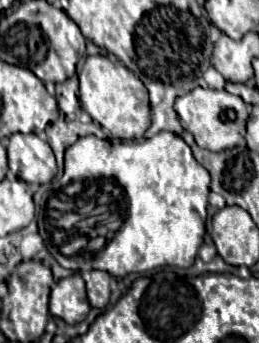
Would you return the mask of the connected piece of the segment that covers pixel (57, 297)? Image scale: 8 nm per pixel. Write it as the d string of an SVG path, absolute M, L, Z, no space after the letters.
M80 274L59 280L49 296L49 312L67 324L81 322L91 306L87 299L86 284Z

